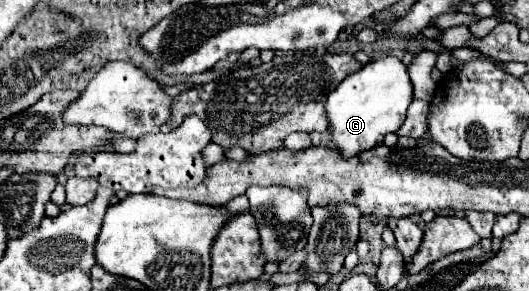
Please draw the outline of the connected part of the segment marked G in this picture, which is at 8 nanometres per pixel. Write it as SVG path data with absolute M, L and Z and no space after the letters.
M395 56L367 62L359 72L347 76L327 98L327 116L333 144L343 158L371 150L381 144L385 134L397 132L413 100L413 84L405 64Z

